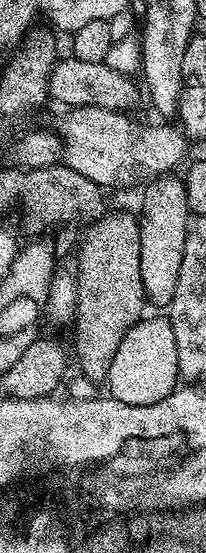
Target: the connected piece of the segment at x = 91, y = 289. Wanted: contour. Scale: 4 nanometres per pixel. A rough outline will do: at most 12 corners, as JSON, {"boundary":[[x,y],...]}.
{"boundary":[[107,212],[76,249],[74,353],[105,382],[148,309],[140,227]]}

